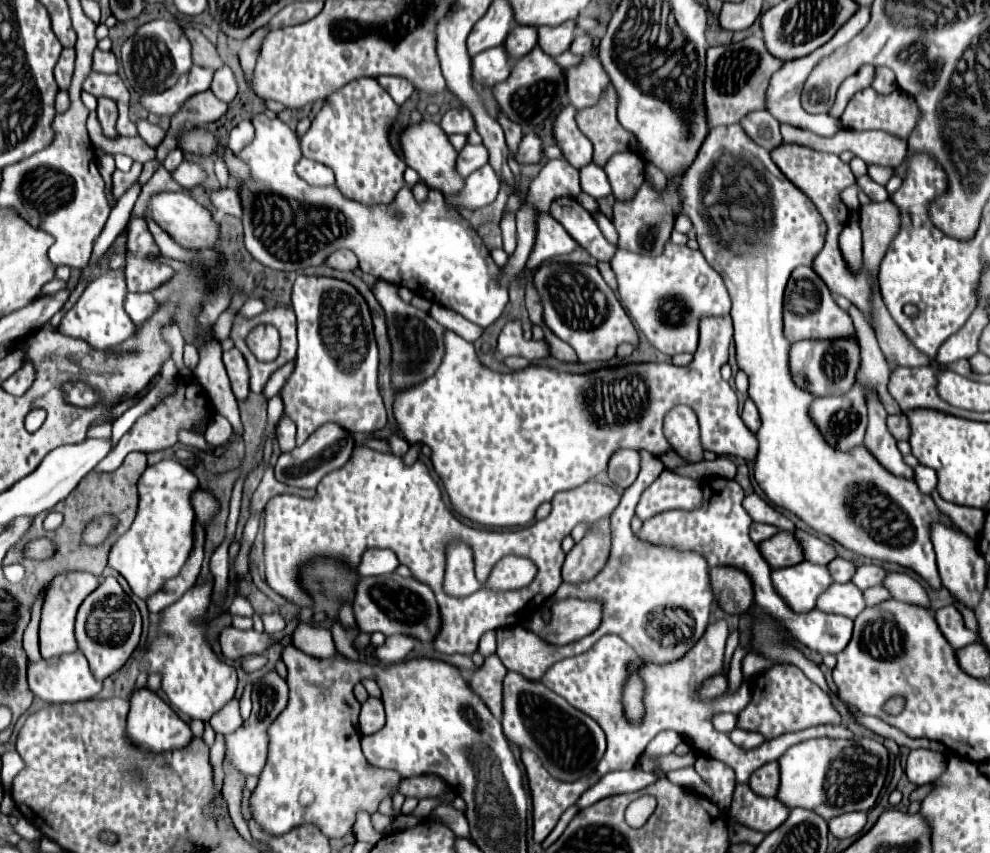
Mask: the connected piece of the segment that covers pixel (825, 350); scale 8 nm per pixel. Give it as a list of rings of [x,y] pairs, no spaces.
[[[837,338],[837,340],[801,340],[791,346],[791,374],[797,386],[809,390],[815,396],[843,394],[853,386],[855,374],[861,362],[861,348],[857,338]]]

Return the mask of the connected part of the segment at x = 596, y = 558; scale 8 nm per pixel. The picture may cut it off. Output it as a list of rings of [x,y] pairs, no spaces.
[[[609,518],[601,522],[599,532],[589,532],[585,538],[571,548],[571,552],[565,558],[563,564],[563,580],[565,582],[583,582],[593,578],[595,574],[601,572],[601,568],[607,562],[609,556]]]

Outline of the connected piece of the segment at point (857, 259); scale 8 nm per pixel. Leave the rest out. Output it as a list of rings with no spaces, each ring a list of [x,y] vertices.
[[[851,220],[845,230],[839,236],[839,246],[843,252],[843,258],[847,260],[847,264],[857,270],[859,264],[862,264],[862,231],[859,228],[859,220]]]

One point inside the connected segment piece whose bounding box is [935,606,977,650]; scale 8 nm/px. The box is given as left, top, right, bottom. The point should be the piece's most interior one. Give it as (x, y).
(950, 621)

